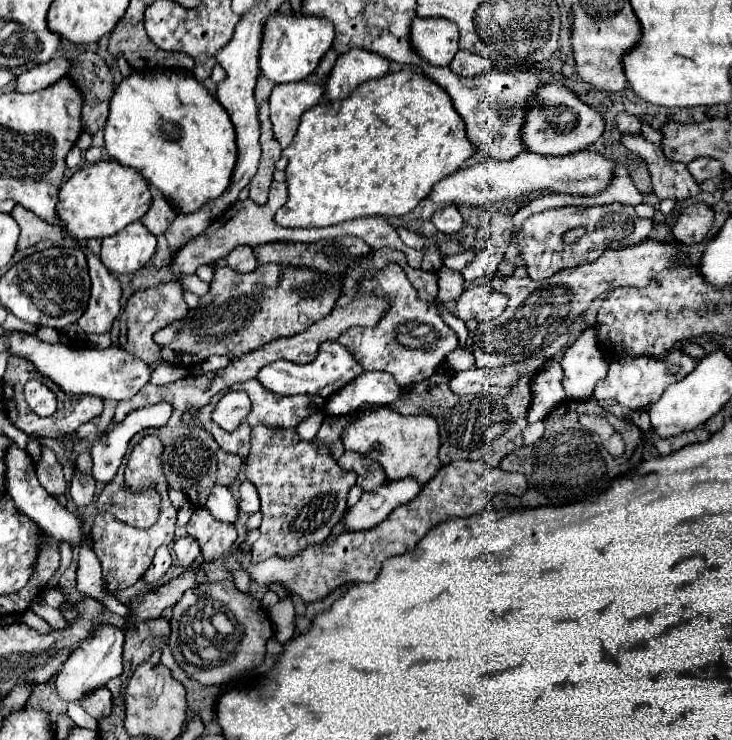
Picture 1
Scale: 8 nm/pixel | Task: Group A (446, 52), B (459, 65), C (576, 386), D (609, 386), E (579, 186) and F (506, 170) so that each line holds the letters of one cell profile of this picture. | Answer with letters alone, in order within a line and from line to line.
A
B
C
D
E F

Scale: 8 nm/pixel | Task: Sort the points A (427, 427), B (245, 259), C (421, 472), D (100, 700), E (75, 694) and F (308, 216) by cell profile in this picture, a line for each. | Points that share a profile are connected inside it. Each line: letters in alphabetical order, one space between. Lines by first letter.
A C
B
D
E
F

